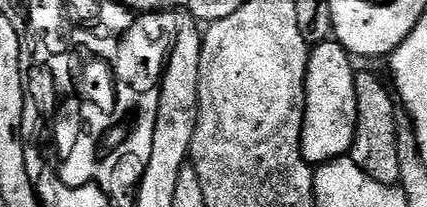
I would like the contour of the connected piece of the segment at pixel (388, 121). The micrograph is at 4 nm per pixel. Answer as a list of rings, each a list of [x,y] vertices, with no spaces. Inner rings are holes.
[[[360,70],[356,74],[355,92],[357,93],[357,125],[349,157],[362,171],[369,173],[373,181],[381,181],[381,185],[394,187],[401,177],[401,168],[397,161],[396,98],[392,90],[389,87],[387,89],[371,71]]]

